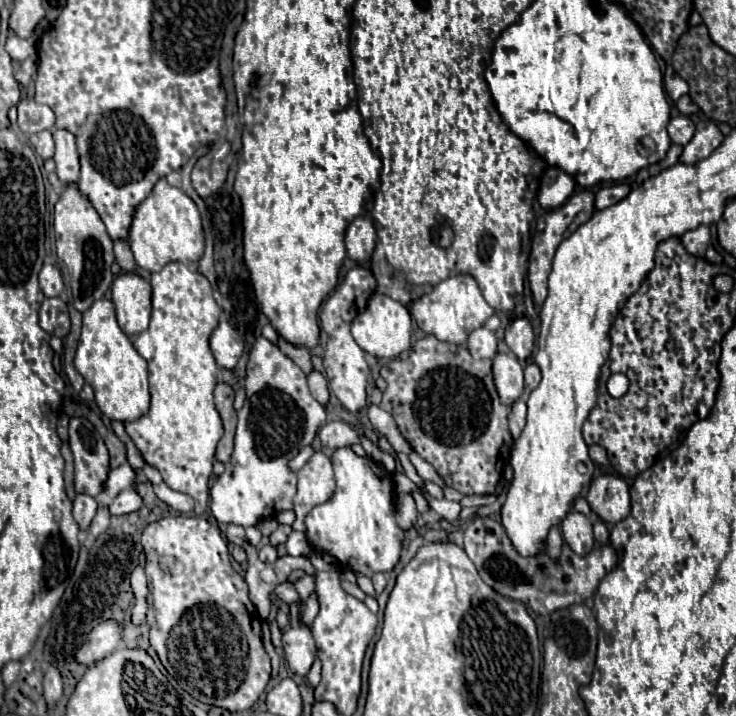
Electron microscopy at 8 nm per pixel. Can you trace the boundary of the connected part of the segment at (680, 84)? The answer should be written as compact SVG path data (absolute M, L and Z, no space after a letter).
M667 66L667 72L665 72L665 90L673 102L677 102L683 94L689 92L689 86L685 86L685 82L681 78L673 78L671 66Z

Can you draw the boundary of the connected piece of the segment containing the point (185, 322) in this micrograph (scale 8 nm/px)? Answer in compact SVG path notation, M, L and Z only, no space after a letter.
M171 262L161 272L151 274L151 286L151 324L133 340L133 346L149 364L151 406L147 414L143 414L139 420L125 422L125 432L131 436L145 462L149 466L155 466L173 490L189 494L195 500L195 514L201 516L209 502L209 478L213 472L215 448L223 436L223 420L213 404L213 388L217 384L217 362L209 350L209 336L219 322L219 306L213 298L209 280L203 274L189 270L181 262Z

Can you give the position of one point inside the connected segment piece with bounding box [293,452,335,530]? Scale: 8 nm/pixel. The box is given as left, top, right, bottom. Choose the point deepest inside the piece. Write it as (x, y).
(316, 485)

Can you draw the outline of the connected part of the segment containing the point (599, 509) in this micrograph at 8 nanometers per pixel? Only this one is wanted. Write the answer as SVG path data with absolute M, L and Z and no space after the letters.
M605 474L591 482L587 492L587 502L593 512L607 524L617 524L631 512L629 486L621 476Z

